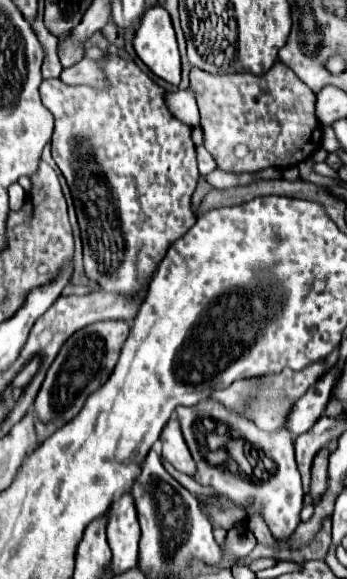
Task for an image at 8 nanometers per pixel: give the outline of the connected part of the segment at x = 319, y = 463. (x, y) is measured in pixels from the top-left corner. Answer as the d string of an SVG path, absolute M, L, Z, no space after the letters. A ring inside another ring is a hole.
M322 449L318 451L318 455L314 457L314 463L312 463L312 479L310 479L310 495L312 499L320 497L324 491L326 491L326 481L328 481L328 449Z

